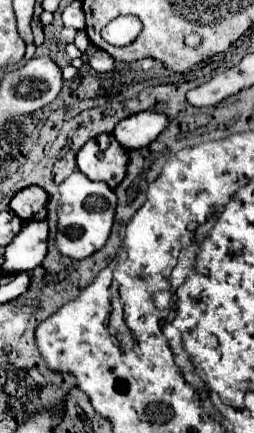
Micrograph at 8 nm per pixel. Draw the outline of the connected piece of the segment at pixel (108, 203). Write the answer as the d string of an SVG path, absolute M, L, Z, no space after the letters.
M75 171L71 177L67 177L59 191L61 191L59 209L61 227L57 231L57 247L63 255L71 259L85 259L105 245L115 217L117 197L103 181L91 181L81 171Z

